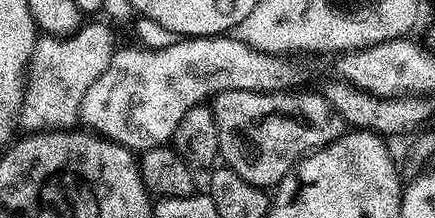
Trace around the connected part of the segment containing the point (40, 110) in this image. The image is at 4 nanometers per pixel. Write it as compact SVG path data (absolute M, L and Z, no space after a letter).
M84 22L74 35L40 34L33 45L31 62L25 72L18 126L24 127L22 130L27 133L74 128L80 122L81 101L89 85L105 73L116 50L117 44L111 37L111 31L103 23Z

